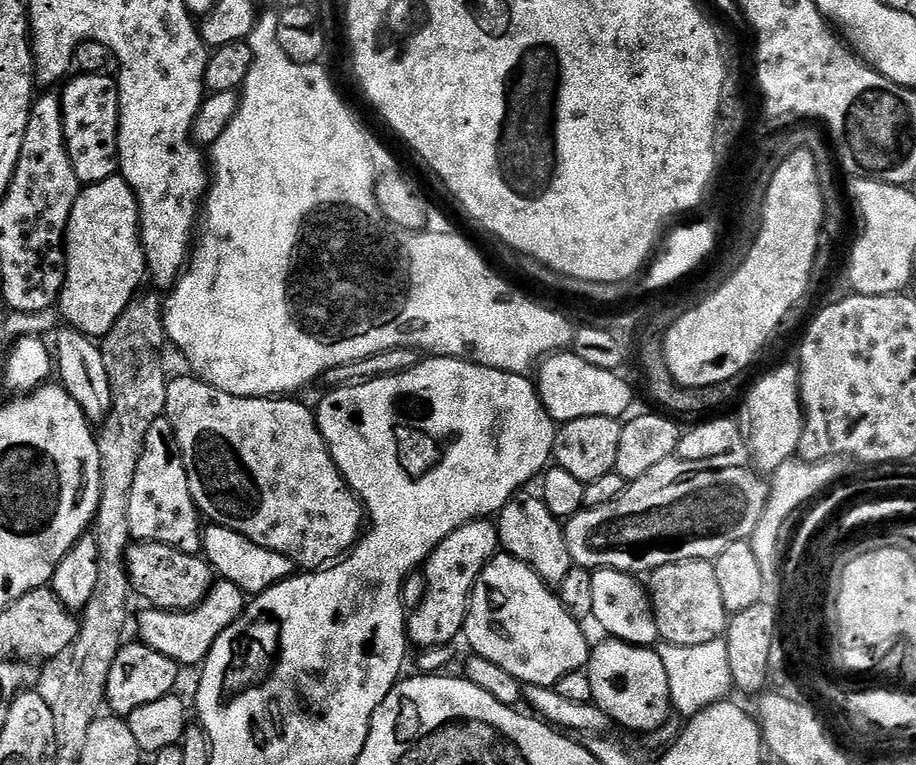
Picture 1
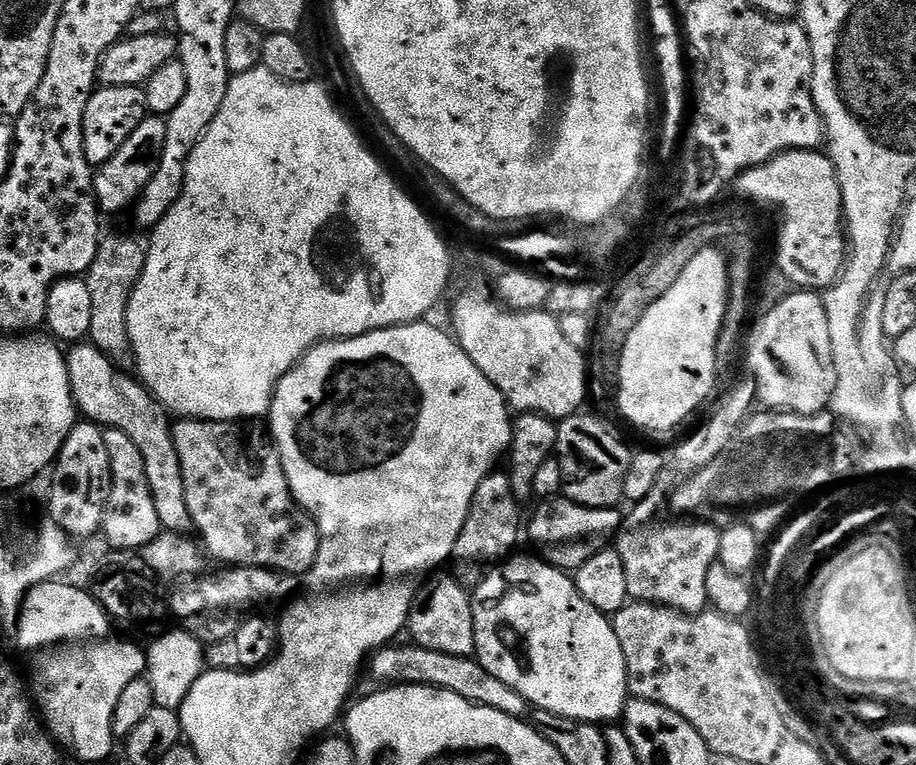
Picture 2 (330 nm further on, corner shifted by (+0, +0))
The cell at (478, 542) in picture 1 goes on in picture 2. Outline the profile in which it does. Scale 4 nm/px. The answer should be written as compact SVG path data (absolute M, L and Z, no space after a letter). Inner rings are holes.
M504 470L489 472L486 478L482 478L474 494L468 517L462 526L462 534L458 534L458 542L452 551L453 557L464 564L491 565L493 562L503 561L513 551L511 548L515 546L516 539L522 536L519 507L521 505L512 489L511 475Z

